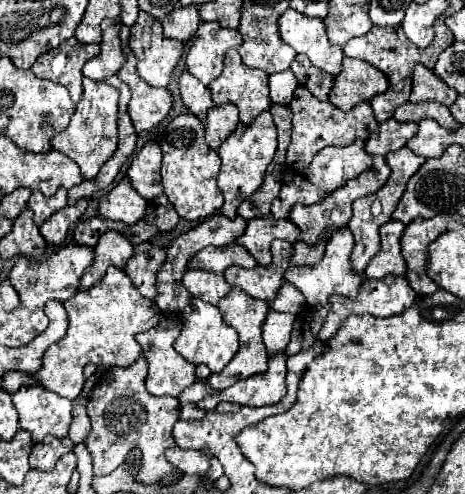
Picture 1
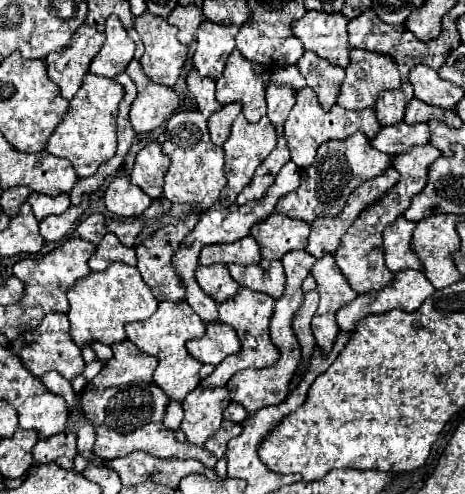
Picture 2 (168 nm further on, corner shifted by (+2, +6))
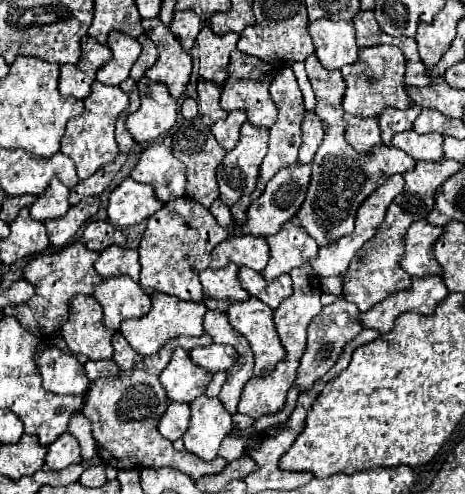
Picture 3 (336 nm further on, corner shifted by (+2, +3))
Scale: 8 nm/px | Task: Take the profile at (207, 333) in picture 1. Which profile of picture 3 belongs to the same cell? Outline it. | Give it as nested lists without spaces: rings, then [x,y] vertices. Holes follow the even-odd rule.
[[[209,345],[209,347],[195,347],[191,353],[191,359],[195,365],[211,371],[211,373],[219,373],[219,371],[227,371],[229,367],[235,365],[237,361],[237,351],[229,345]]]

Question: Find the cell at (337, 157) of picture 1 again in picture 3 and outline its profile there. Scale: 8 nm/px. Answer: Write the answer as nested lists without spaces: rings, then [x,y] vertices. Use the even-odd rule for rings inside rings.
[[[309,55],[305,59],[305,65],[307,65],[307,75],[309,75],[309,81],[311,81],[311,87],[313,87],[313,93],[315,93],[315,99],[317,99],[315,113],[323,121],[325,137],[323,137],[323,141],[319,145],[319,151],[315,153],[315,159],[313,159],[313,181],[311,181],[309,193],[307,193],[305,203],[301,205],[295,221],[319,243],[319,247],[325,247],[325,245],[331,245],[337,239],[353,233],[353,229],[355,229],[355,215],[357,215],[357,209],[361,207],[361,203],[365,201],[365,197],[369,197],[377,187],[381,187],[391,175],[395,175],[395,173],[407,173],[417,163],[413,161],[413,157],[401,153],[401,149],[395,149],[395,147],[385,149],[385,145],[381,145],[381,149],[377,149],[377,153],[369,153],[369,157],[357,155],[355,149],[345,141],[345,127],[347,127],[347,123],[345,123],[345,111],[341,107],[341,101],[343,101],[343,95],[345,95],[345,87],[347,85],[343,81],[341,73],[339,71],[325,69],[317,61],[317,55]]]

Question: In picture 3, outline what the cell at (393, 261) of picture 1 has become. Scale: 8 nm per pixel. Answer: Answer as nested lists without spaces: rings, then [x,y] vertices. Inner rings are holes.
[[[417,221],[409,227],[405,237],[405,257],[401,259],[401,267],[415,277],[425,275],[441,275],[443,269],[433,255],[433,241],[443,235],[443,227],[429,225],[427,221]]]

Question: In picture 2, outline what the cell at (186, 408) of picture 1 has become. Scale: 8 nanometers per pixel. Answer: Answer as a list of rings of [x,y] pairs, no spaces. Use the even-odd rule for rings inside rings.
[[[225,388],[213,390],[193,390],[183,400],[185,418],[181,422],[181,430],[187,434],[187,440],[203,446],[203,442],[219,430],[223,420],[223,410],[231,402],[229,392]]]

